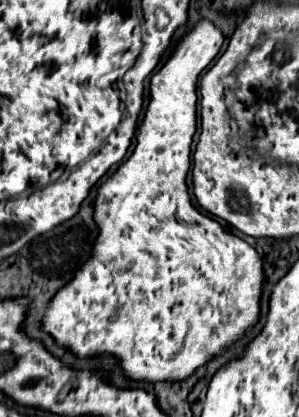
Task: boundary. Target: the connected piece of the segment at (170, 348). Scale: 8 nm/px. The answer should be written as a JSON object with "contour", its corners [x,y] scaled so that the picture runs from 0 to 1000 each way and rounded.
{"contour":[[[666,46],[645,70],[632,70],[585,108],[538,165],[525,165],[505,185],[505,213],[498,213],[498,252],[485,261],[485,281],[472,290],[472,305],[458,314],[458,348],[438,367],[438,376],[391,400],[391,410],[324,453],[324,468],[311,477],[311,525],[331,544],[324,578],[311,583],[311,607],[298,612],[298,626],[271,635],[271,645],[251,655],[244,674],[217,679],[164,722],[151,736],[151,760],[137,765],[137,789],[164,799],[184,823],[211,837],[231,837],[251,856],[264,861],[304,861],[324,851],[378,851],[398,866],[398,880],[411,885],[411,899],[445,914],[492,914],[492,918],[525,918],[525,914],[619,914],[632,909],[666,880],[679,880],[692,866],[706,866],[719,851],[732,851],[746,837],[773,837],[799,813],[826,803],[826,794],[866,770],[866,722],[880,703],[880,645],[873,645],[873,616],[860,616],[860,602],[813,573],[786,568],[779,559],[759,559],[726,530],[686,520],[666,511],[632,477],[625,439],[619,424],[632,415],[632,372],[639,372],[639,333],[652,319],[652,276],[659,276],[659,185],[666,175],[706,151],[706,141],[732,127],[732,113],[746,103],[746,79],[712,60],[706,46]]]}

